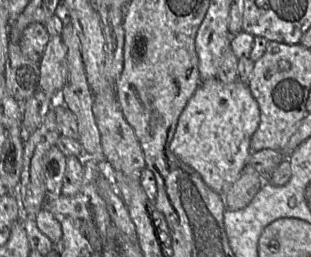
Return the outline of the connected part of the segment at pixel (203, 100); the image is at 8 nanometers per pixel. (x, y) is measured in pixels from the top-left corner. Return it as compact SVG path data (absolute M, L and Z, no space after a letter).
M217 77L202 81L179 117L170 149L183 163L197 171L214 191L223 193L246 167L251 153L250 140L260 122L260 110L248 84L240 80L222 83Z

